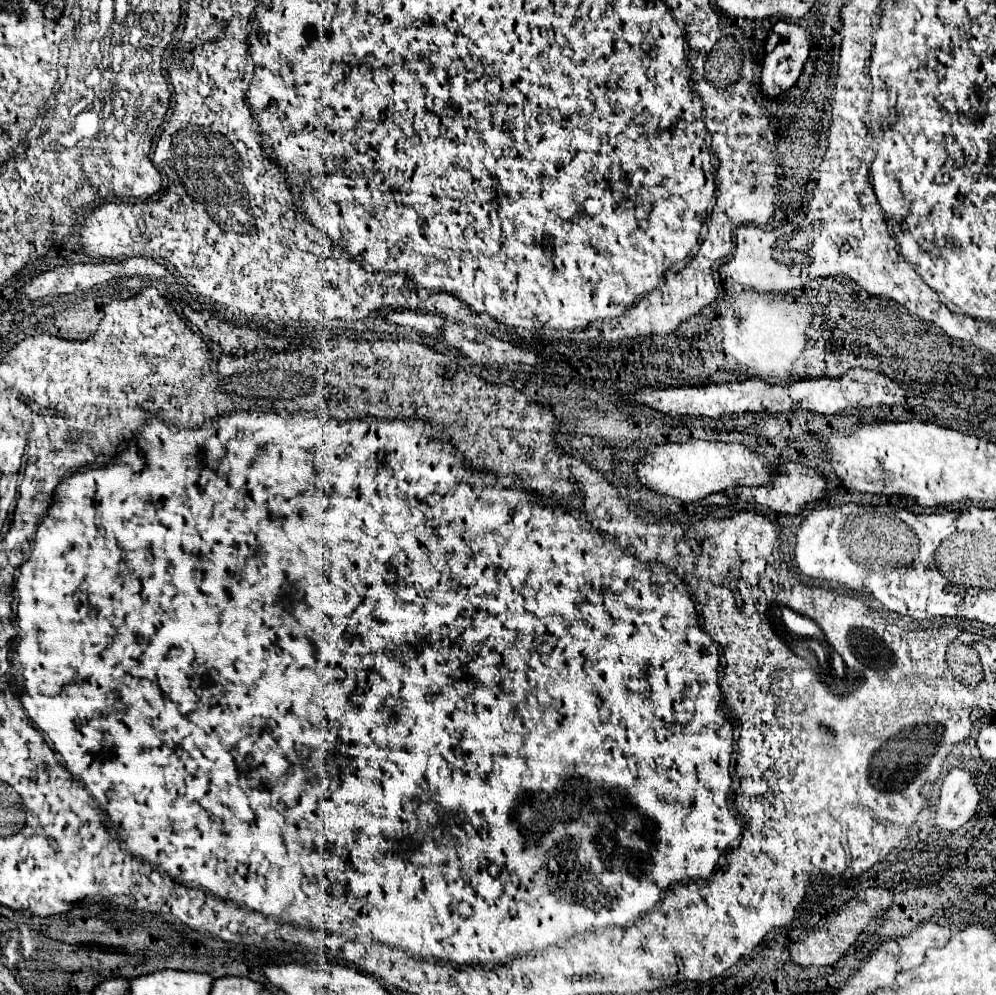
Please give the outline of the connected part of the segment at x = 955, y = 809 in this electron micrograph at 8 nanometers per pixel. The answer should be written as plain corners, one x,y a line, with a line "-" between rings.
952,768
940,792
938,826
944,830
958,830
974,816
980,802
974,774
966,768

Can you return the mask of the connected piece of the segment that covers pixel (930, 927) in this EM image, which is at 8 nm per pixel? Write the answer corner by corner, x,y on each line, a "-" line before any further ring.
925,923
906,936
900,937
897,940
902,950
898,961
900,968
907,970
918,967
924,962
928,948
942,948
949,939
950,928
934,923

